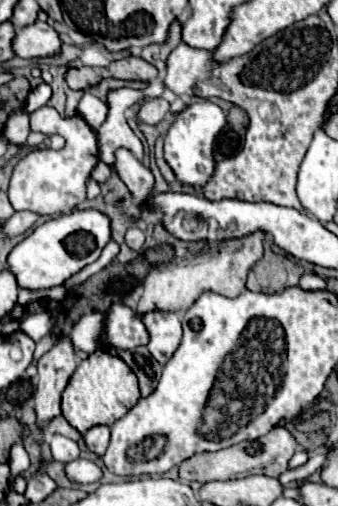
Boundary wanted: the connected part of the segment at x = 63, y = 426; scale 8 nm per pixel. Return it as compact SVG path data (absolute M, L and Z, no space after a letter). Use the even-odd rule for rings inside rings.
M58 415L58 417L54 417L54 421L48 421L48 425L46 425L46 433L60 433L60 435L64 435L64 437L70 437L70 439L74 439L74 441L78 441L78 439L82 439L82 435L62 417L62 415Z

